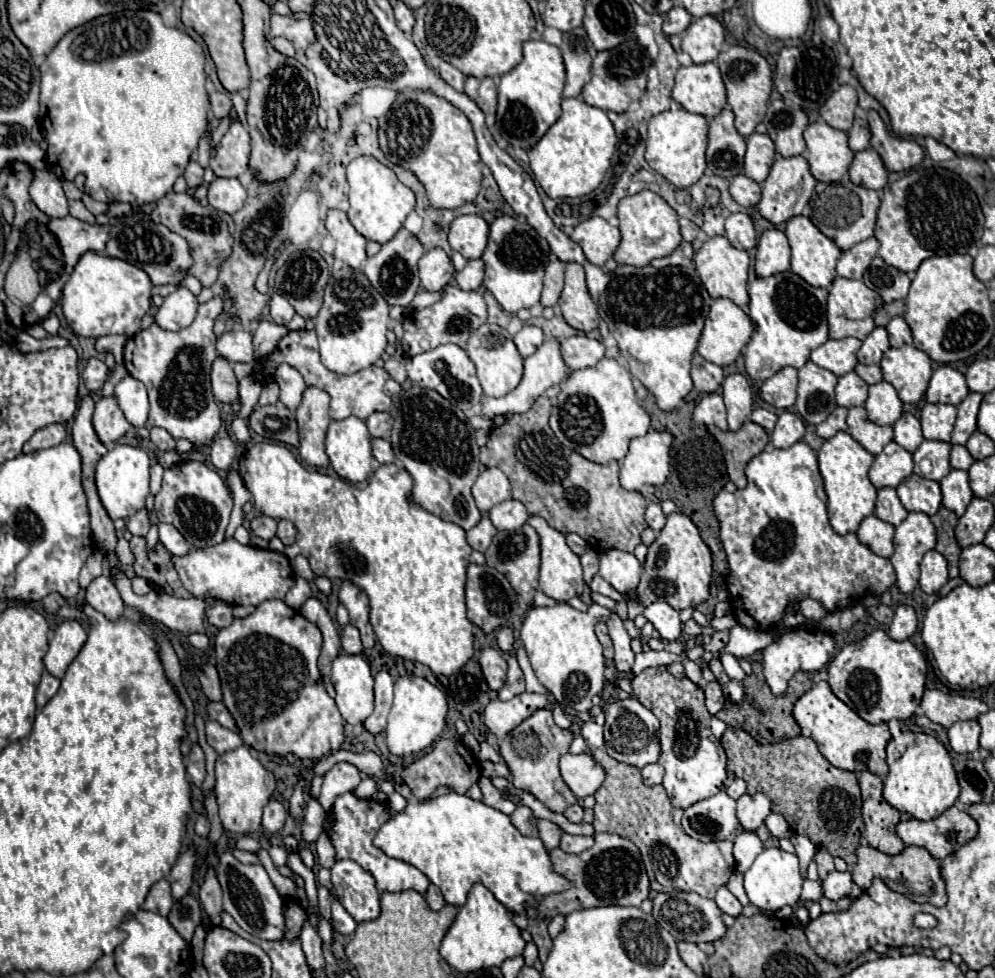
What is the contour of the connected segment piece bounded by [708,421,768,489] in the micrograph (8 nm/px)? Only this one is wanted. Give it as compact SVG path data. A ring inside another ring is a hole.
M746 421L740 427L740 431L720 431L714 425L710 425L708 431L716 437L716 441L722 447L724 461L726 461L732 483L738 489L744 489L746 485L744 469L752 457L764 451L764 447L768 445L768 433L752 421Z

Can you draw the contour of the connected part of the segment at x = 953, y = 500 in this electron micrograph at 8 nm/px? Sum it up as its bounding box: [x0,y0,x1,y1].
[940,469,974,517]

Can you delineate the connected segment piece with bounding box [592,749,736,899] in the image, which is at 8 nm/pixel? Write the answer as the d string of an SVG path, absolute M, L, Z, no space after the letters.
M596 749L592 757L606 771L606 781L594 795L594 829L628 837L640 849L644 863L654 871L654 879L664 891L694 891L700 897L712 899L716 889L726 885L734 873L734 843L730 839L702 843L688 837L672 821L672 805L662 785L644 785L636 767L612 759L606 751Z

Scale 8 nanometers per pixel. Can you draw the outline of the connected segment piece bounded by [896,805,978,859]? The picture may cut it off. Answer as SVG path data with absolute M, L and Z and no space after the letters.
M952 805L932 821L902 821L896 827L896 833L904 841L904 845L924 847L932 857L944 859L964 843L974 839L974 835L978 833L978 825L970 817L970 813L960 811Z

